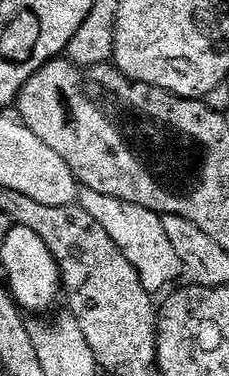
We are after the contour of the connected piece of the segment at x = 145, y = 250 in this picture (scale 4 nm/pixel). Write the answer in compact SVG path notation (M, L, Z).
M88 190L81 192L80 206L106 230L108 237L118 246L120 253L128 259L132 269L138 274L146 291L165 292L165 287L180 275L180 261L173 252L172 245L168 245L168 237L164 237L163 216L156 214L155 211L143 211L141 207L125 203L116 197Z

